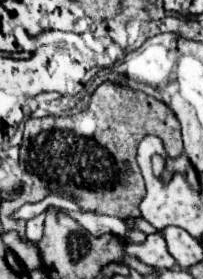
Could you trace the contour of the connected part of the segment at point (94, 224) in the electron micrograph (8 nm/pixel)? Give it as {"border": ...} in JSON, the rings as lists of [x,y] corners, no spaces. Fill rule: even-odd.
{"border":[[[70,212],[72,218],[76,218],[90,234],[114,234],[118,238],[126,236],[126,226],[120,218],[114,216],[100,216],[100,214],[88,214],[88,212]]]}

